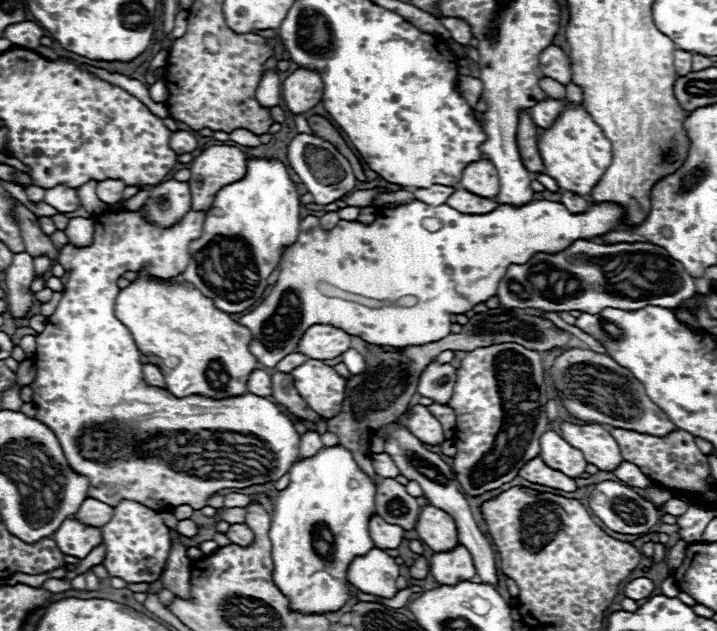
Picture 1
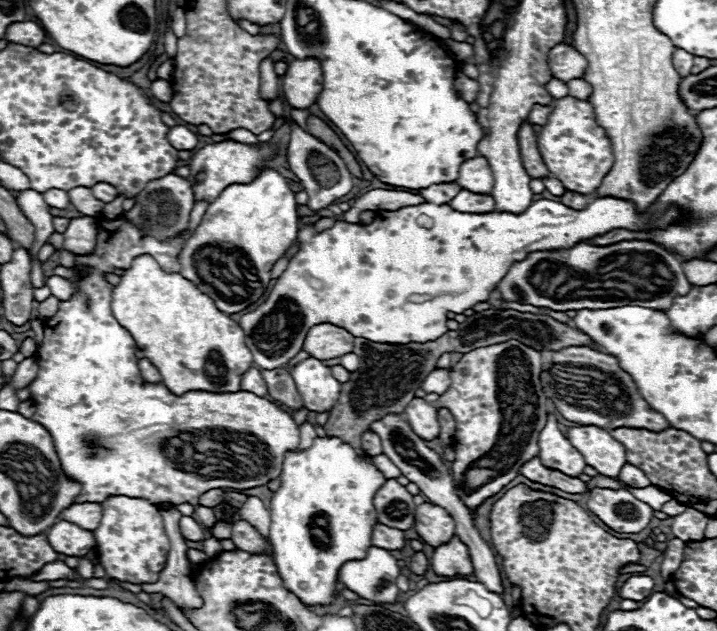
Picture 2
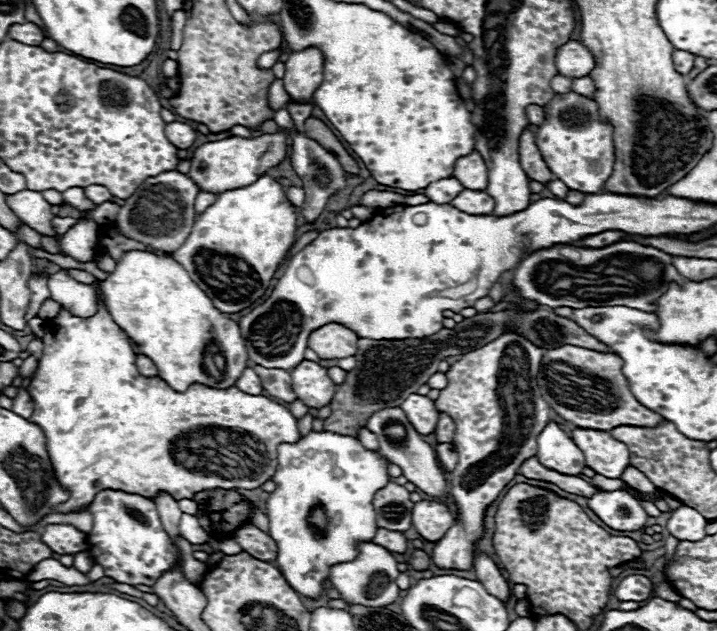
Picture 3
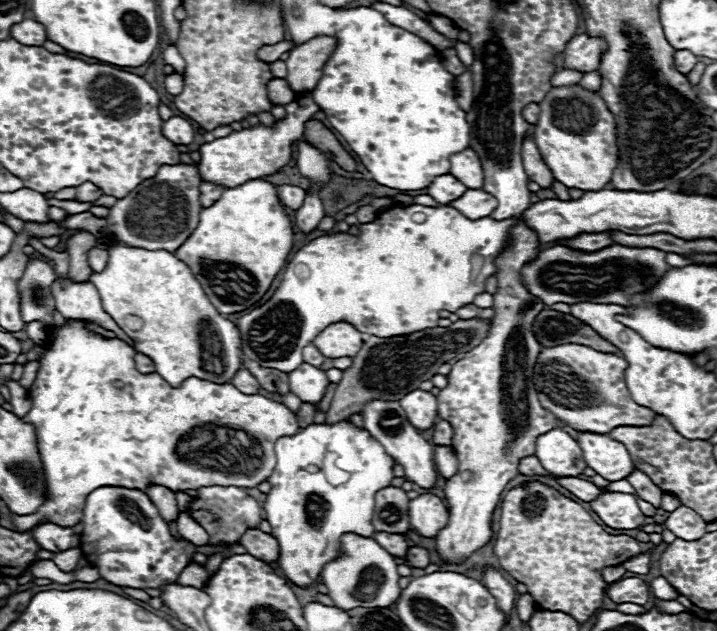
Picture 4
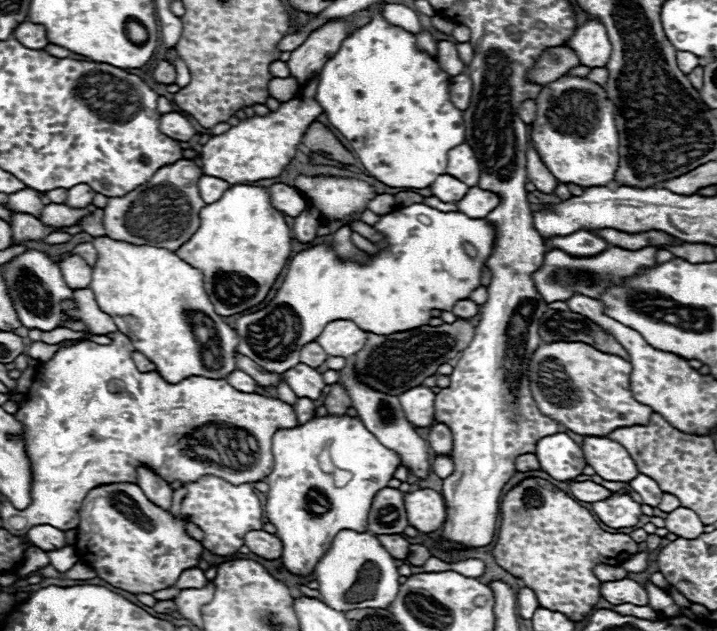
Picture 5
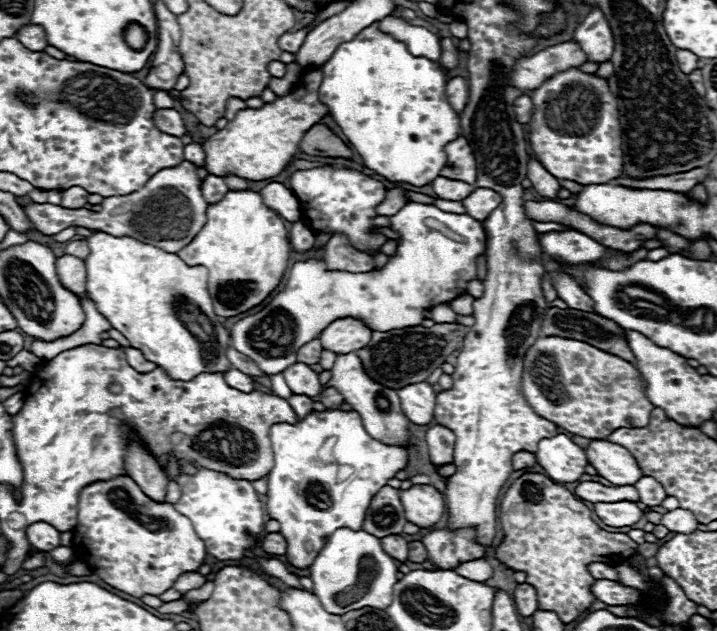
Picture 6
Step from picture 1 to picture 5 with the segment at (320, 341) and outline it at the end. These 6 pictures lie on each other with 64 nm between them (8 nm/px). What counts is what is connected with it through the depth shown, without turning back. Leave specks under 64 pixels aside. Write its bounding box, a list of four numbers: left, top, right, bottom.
[316,320,366,358]

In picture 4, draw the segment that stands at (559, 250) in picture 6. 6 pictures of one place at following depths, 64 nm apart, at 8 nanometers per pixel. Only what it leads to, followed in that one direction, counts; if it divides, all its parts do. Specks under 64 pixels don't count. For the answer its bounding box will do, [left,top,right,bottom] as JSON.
[562,232,614,252]

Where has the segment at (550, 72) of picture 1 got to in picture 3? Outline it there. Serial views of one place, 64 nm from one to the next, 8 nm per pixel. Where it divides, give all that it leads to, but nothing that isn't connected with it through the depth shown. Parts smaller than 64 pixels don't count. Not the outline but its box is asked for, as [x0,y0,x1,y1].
[554,40,594,78]

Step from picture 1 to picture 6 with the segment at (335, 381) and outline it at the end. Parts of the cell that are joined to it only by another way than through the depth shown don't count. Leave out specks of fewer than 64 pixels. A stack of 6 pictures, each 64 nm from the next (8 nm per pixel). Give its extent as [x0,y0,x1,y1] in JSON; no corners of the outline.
[282,362,322,398]

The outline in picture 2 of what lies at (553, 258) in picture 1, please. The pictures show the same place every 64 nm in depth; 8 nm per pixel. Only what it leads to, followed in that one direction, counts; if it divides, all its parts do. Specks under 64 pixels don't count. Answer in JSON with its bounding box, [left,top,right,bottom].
[498,240,690,312]

